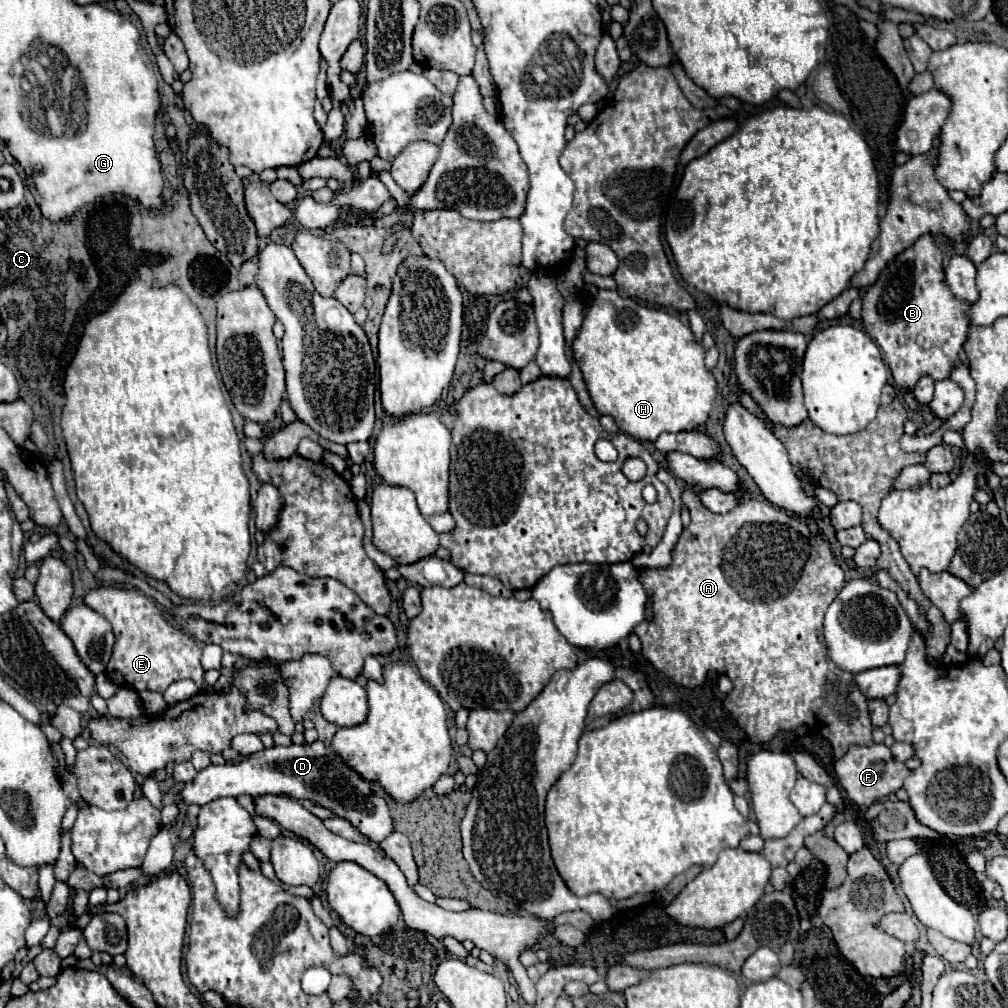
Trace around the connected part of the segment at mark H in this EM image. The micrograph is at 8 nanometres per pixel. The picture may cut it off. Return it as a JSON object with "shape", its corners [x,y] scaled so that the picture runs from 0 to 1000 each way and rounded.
{"shape":[[[594,288],[566,345],[592,409],[608,413],[616,429],[632,437],[652,437],[658,429],[688,427],[701,419],[711,391],[711,379],[699,365],[697,343],[689,339],[686,325],[673,313],[636,304],[606,288]]]}

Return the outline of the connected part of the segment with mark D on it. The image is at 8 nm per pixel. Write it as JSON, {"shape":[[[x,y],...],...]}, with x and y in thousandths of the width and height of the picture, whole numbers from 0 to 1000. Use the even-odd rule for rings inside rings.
{"shape":[[[311,736],[305,740],[273,740],[263,742],[251,750],[239,752],[239,756],[225,756],[223,760],[207,760],[195,766],[193,774],[184,778],[178,784],[180,794],[188,798],[205,798],[209,794],[221,790],[261,790],[261,788],[281,788],[289,792],[307,792],[314,798],[330,804],[334,810],[346,813],[360,829],[364,829],[370,837],[376,837],[384,831],[388,821],[388,808],[380,792],[372,790],[366,776],[362,776],[356,768],[352,768],[340,754],[320,736]]]}

